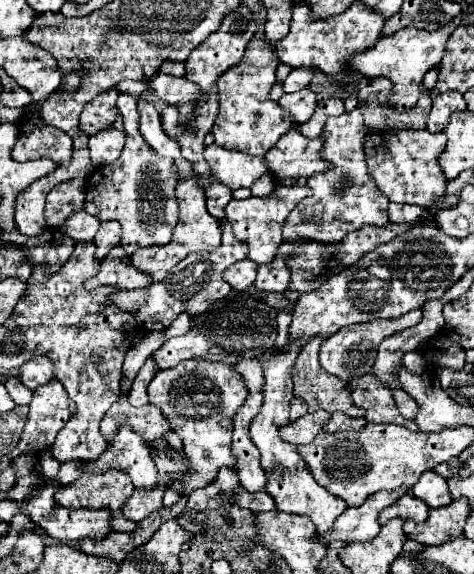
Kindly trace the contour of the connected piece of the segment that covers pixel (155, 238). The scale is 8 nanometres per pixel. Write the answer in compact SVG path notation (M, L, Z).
M120 95L116 105L120 109L126 133L126 145L120 157L104 167L98 167L88 177L84 211L98 221L118 221L122 225L122 247L128 255L134 255L142 247L166 245L172 239L172 231L178 221L178 201L174 195L178 173L174 173L174 161L170 157L158 157L150 149L138 131L138 97Z

